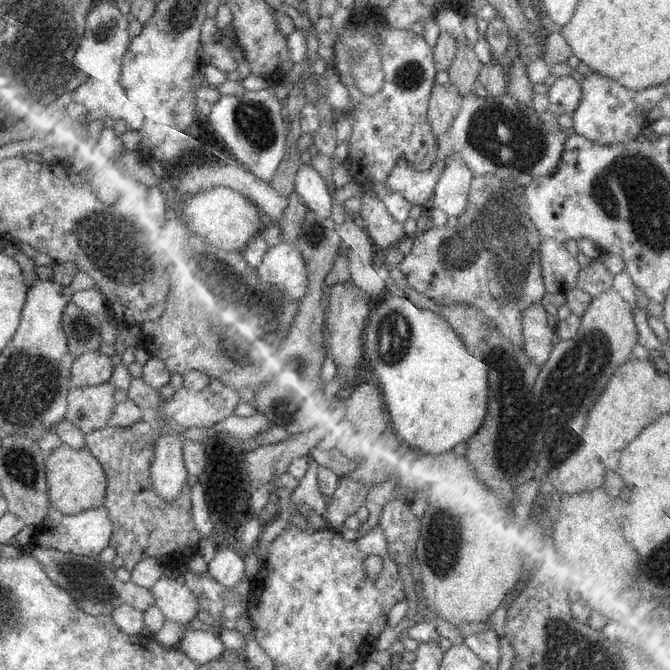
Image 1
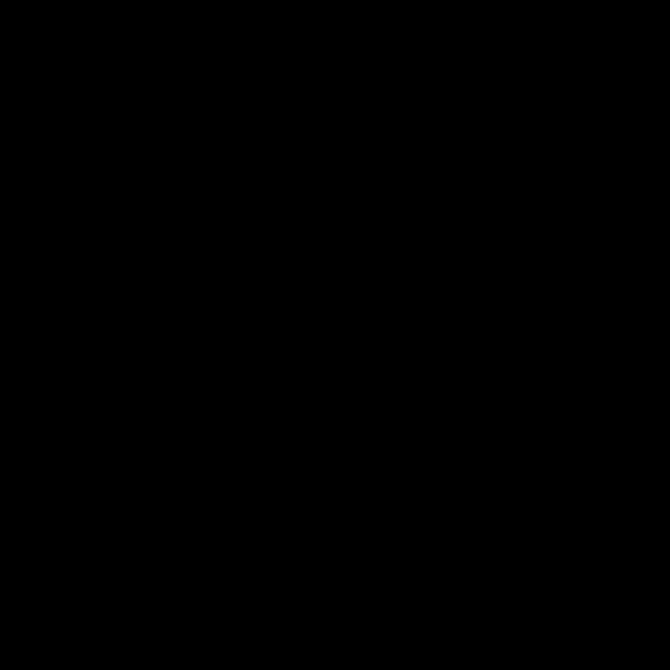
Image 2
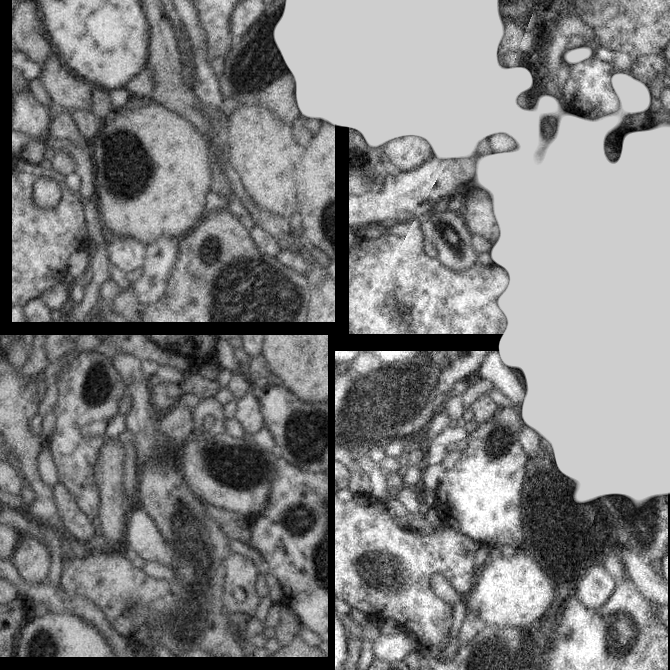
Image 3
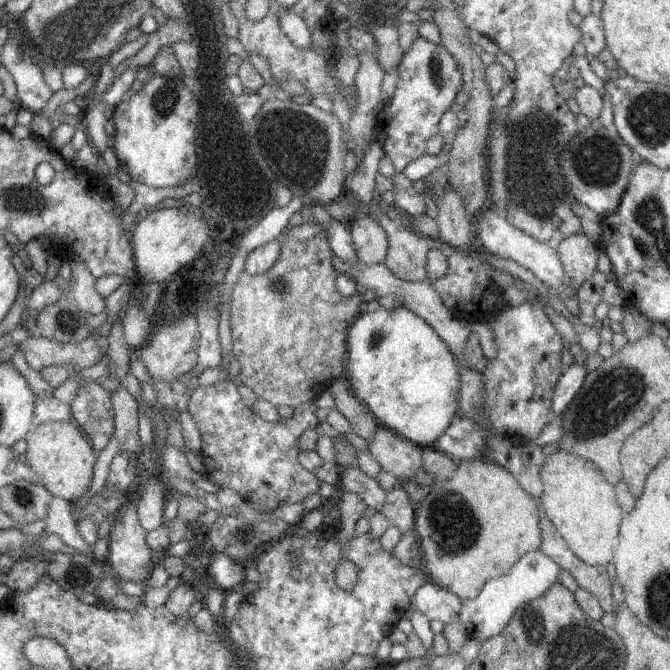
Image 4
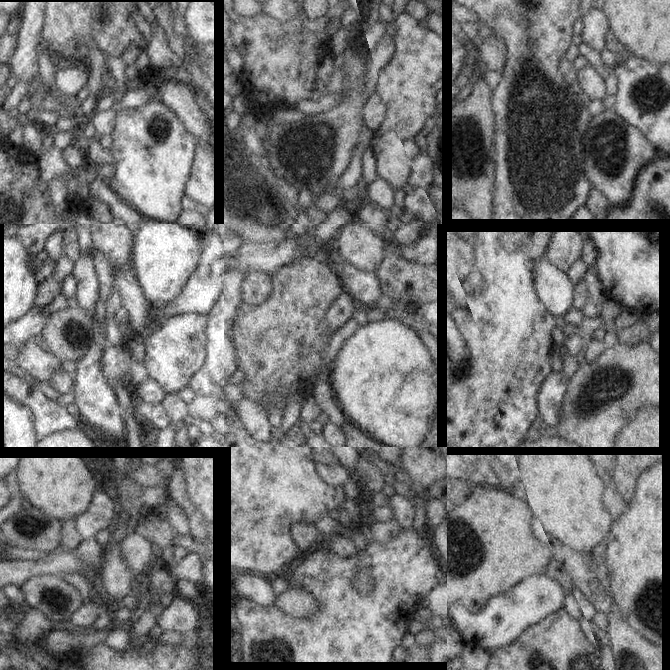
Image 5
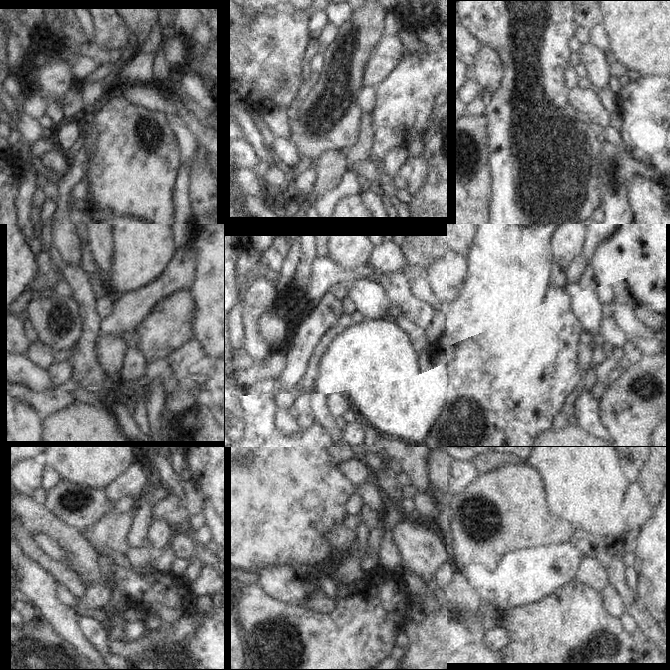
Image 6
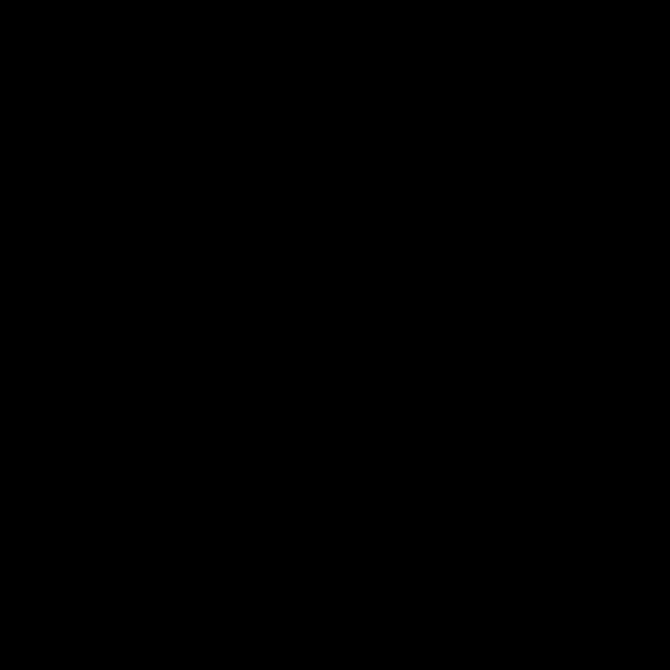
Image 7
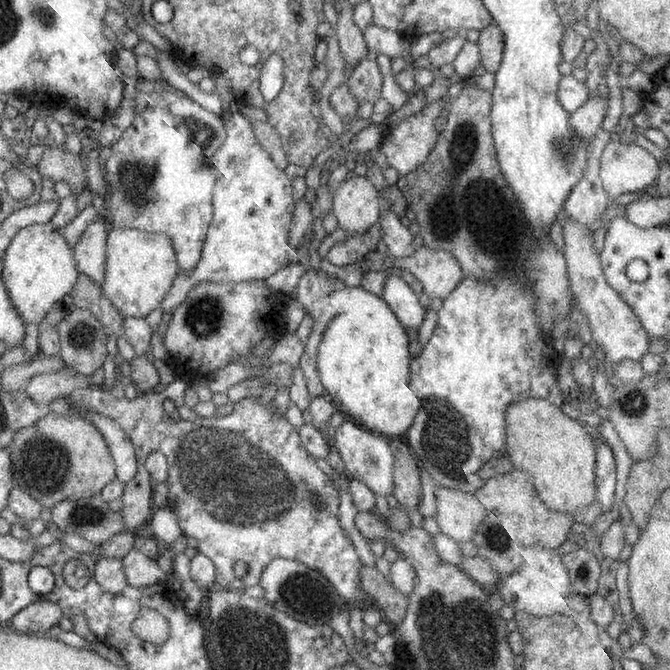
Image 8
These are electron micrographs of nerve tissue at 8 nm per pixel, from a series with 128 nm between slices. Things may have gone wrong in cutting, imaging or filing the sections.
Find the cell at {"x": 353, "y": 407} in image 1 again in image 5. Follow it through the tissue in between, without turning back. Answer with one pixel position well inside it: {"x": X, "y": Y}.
{"x": 420, "y": 462}

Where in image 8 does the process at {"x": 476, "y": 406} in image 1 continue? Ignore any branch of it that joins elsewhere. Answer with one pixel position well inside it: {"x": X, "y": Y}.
{"x": 370, "y": 365}

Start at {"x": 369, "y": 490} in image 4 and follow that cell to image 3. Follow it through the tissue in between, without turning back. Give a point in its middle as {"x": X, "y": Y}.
{"x": 27, "y": 117}

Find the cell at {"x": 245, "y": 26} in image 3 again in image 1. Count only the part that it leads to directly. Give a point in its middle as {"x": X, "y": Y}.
{"x": 539, "y": 338}

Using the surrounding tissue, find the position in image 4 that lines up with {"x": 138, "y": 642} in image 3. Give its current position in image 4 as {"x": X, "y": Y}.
{"x": 476, "y": 331}

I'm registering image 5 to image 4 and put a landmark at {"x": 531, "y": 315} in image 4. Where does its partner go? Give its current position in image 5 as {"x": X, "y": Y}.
{"x": 514, "y": 310}

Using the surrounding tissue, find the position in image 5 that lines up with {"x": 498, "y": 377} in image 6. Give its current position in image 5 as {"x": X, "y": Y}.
{"x": 482, "y": 403}

